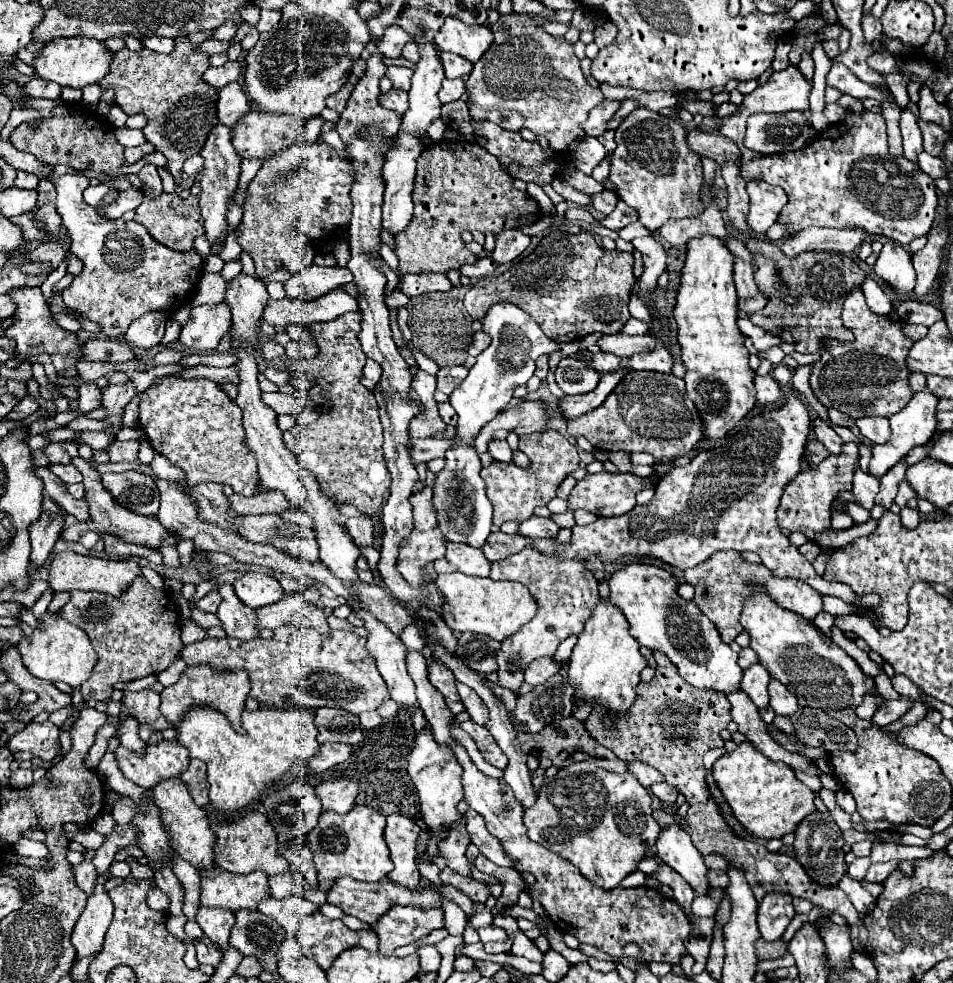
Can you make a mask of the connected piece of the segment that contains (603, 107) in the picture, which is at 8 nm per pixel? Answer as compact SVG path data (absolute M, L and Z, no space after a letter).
M603 99L587 117L587 121L581 125L583 131L587 131L587 135L591 137L603 137L603 133L609 129L609 121L613 119L613 115L617 113L617 109L621 107L621 101L611 101L611 99Z

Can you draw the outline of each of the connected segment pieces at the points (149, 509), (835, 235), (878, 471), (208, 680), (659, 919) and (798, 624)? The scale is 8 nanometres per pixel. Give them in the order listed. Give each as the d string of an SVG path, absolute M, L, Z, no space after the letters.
M105 473L101 475L103 487L115 497L117 503L139 515L153 515L159 507L157 485L143 473Z
M807 227L789 235L780 246L784 255L799 255L803 251L833 251L833 253L851 253L859 249L859 245L869 239L865 231L849 231L849 229L823 229L823 227Z
M927 389L919 391L913 395L913 399L907 403L907 407L903 407L897 415L891 415L891 437L885 445L873 445L871 453L871 461L869 461L869 475L881 479L891 467L893 463L899 463L913 447L917 445L925 445L931 435L935 433L935 411L937 411L937 397L933 393L929 393Z
M203 663L191 665L181 673L181 677L175 685L163 689L163 693L161 693L161 713L165 715L165 719L169 719L171 725L177 725L183 719L183 715L189 707L209 705L209 707L225 713L229 717L229 721L233 723L233 727L237 731L241 731L239 717L241 717L241 711L245 707L245 699L247 699L249 691L251 691L251 683L249 683L249 677L243 669L241 671L219 671L219 669L215 669L211 665L203 665Z
M407 649L407 671L411 679L417 685L417 699L419 707L425 711L425 719L431 725L431 731L441 745L449 745L455 751L455 757L459 765L463 767L463 789L465 789L465 801L473 811L477 811L487 827L489 833L495 835L501 845L505 847L505 853L517 863L519 871L531 871L535 875L535 885L531 885L531 899L539 901L549 919L565 933L575 935L581 943L595 945L603 949L605 953L613 957L621 957L621 951L627 943L635 943L641 947L641 959L645 961L665 961L671 965L679 965L679 957L685 951L683 939L689 935L689 919L683 915L681 907L675 905L673 899L665 897L659 889L653 887L635 887L635 889L601 889L587 881L575 865L571 865L565 857L553 853L551 849L541 847L539 843L529 841L525 835L523 817L519 811L523 811L523 805L515 799L511 787L503 779L491 779L483 775L469 759L467 751L457 745L451 737L451 723L453 713L445 705L443 695L431 685L427 677L427 661L421 651Z
M755 591L743 607L741 625L751 635L751 649L759 655L759 663L797 695L801 707L817 707L823 711L855 709L863 703L867 693L875 693L873 677L865 675L861 667L817 627L805 623L799 615L773 607L767 595Z

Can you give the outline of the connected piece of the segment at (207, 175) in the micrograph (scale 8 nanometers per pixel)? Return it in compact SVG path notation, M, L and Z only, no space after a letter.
M217 125L211 133L209 139L201 151L203 157L203 171L201 171L201 215L205 219L205 237L211 243L211 253L217 255L221 251L223 245L217 245L219 237L225 237L229 233L227 229L227 221L225 221L225 213L227 213L227 199L235 193L237 183L239 183L239 175L241 175L241 157L235 153L235 147L231 143L231 133L233 127L227 125Z

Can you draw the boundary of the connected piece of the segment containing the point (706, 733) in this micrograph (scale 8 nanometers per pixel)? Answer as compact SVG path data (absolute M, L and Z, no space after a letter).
M655 651L653 657L657 661L655 677L649 683L637 685L635 703L631 709L617 715L614 719L615 729L610 730L603 725L602 718L606 710L598 706L585 721L587 733L603 747L609 747L627 765L631 761L641 761L655 767L659 773L663 773L667 783L673 785L681 795L685 795L689 803L689 811L681 827L693 839L693 845L699 849L701 855L711 855L711 853L721 855L729 865L741 869L745 873L749 887L755 891L755 899L759 903L769 891L775 891L775 893L781 891L793 897L809 899L815 907L825 907L835 913L841 913L851 925L853 947L863 949L867 931L861 923L861 915L855 911L855 907L851 905L851 901L839 887L813 887L813 881L805 875L805 869L801 867L801 863L797 863L795 857L769 853L761 843L737 839L731 833L729 825L723 821L719 813L719 807L715 805L713 797L707 791L707 783L705 783L707 769L703 767L705 751L713 747L723 747L723 739L719 731L725 729L731 721L729 701L721 693L689 687L689 683L685 683L685 679L677 675L677 669L673 667L673 663L665 659L665 655Z

